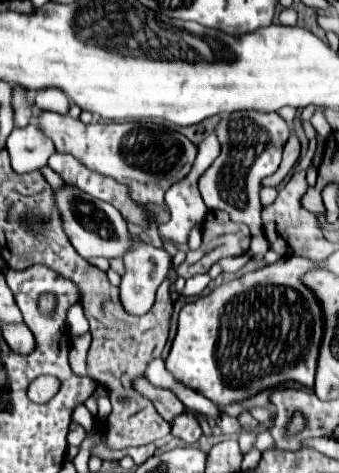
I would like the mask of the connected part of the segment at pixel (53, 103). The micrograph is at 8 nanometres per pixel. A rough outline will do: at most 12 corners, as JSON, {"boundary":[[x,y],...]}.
{"boundary":[[63,91],[37,93],[37,107],[43,111],[67,113],[69,99]]}

